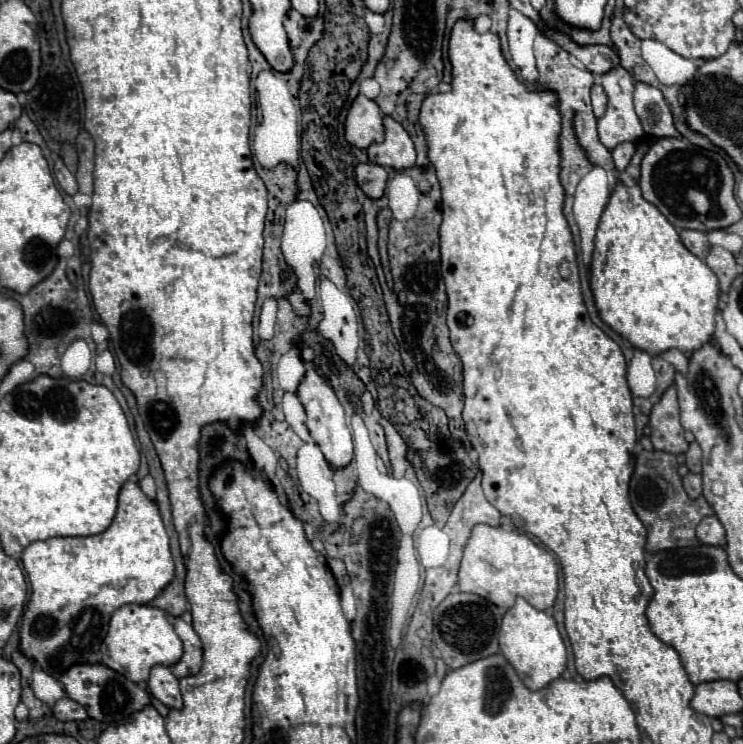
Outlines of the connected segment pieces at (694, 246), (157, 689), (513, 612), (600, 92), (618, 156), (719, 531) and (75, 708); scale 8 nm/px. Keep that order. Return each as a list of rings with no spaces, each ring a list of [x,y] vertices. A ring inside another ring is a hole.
[[[684,229],[684,231],[680,231],[680,239],[682,239],[684,247],[690,253],[694,253],[696,257],[700,257],[700,259],[704,259],[708,255],[708,251],[710,251],[710,243],[708,243],[708,239],[706,239],[706,235],[702,231]]]
[[[156,665],[148,679],[148,691],[152,697],[162,701],[168,709],[182,709],[182,695],[178,689],[178,679],[170,667]]]
[[[518,597],[514,607],[510,607],[502,619],[500,651],[516,669],[522,683],[532,691],[540,691],[566,669],[566,647],[554,619],[546,611],[534,609],[522,597]]]
[[[594,85],[592,87],[592,107],[594,107],[596,117],[602,117],[606,113],[606,103],[608,103],[608,97],[606,97],[602,85]]]
[[[630,141],[630,143],[622,143],[622,145],[618,145],[618,147],[612,151],[612,157],[614,157],[616,169],[618,169],[620,173],[630,165],[630,159],[634,157],[636,149],[638,149],[638,145]]]
[[[714,515],[712,517],[704,517],[700,521],[700,525],[696,527],[696,535],[704,545],[714,545],[714,547],[724,547],[726,545],[724,527]]]
[[[70,697],[58,699],[54,703],[52,711],[54,711],[54,717],[60,719],[60,721],[84,721],[84,719],[88,719],[86,709],[82,709],[82,705],[72,701]]]

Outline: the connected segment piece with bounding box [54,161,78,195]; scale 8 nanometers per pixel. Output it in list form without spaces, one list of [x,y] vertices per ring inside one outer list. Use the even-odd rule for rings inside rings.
[[[56,161],[56,165],[54,165],[54,177],[56,177],[56,181],[60,183],[60,187],[68,193],[68,195],[74,195],[74,193],[78,193],[78,185],[76,185],[76,177],[60,163],[60,161]]]

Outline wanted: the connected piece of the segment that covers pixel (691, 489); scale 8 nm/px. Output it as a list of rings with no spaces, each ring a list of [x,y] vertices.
[[[688,473],[682,481],[684,481],[684,489],[686,489],[690,499],[698,499],[702,495],[702,479],[700,479],[700,475]]]

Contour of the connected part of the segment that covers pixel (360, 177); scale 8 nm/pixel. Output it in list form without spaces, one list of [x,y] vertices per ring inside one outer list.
[[[358,163],[356,165],[356,183],[362,187],[362,191],[368,197],[382,197],[384,187],[386,187],[388,173],[382,165],[376,163]]]

